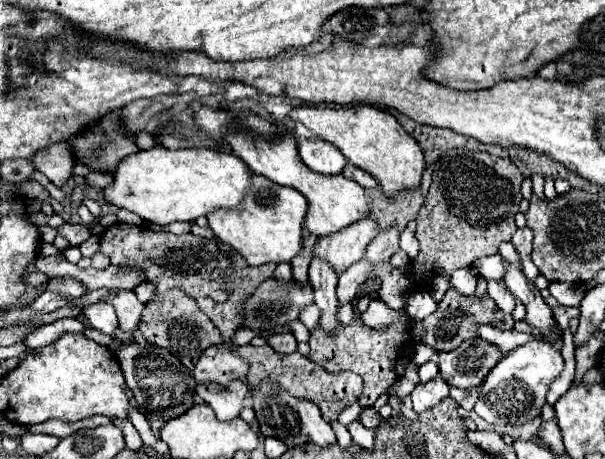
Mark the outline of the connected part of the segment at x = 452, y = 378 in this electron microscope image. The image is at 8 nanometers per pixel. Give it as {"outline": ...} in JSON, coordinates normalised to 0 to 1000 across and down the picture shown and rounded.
{"outline":[[[787,730],[780,743],[770,739],[747,765],[724,769],[727,817],[740,839],[777,852],[800,830],[803,813],[823,795],[830,778],[833,765],[826,765],[823,752]]]}

